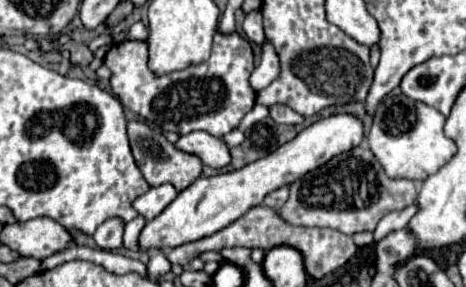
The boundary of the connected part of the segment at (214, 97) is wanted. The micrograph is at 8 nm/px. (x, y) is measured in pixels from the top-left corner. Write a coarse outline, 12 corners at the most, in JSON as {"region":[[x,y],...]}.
{"region":[[147,41],[105,55],[111,89],[163,131],[221,137],[255,105],[251,43],[157,77]]}

